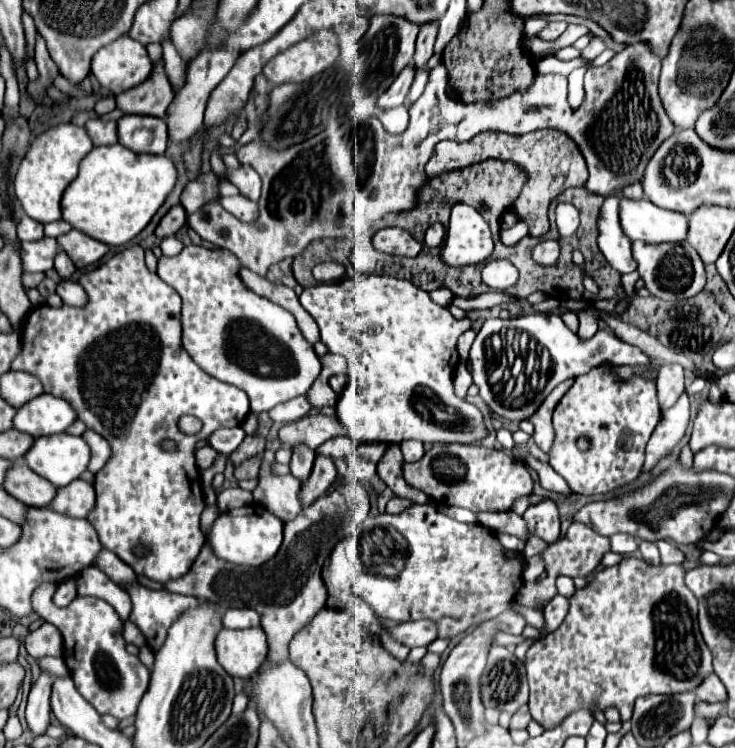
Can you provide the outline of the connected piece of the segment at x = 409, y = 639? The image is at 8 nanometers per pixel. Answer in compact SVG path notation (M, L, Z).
M407 621L407 623L395 623L387 627L387 633L397 641L407 645L409 649L413 647L427 647L431 641L437 639L437 631L433 621Z

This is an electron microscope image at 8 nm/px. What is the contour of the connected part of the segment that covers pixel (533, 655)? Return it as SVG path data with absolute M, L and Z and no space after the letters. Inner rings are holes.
M623 557L619 565L603 567L593 573L587 587L577 589L569 597L569 613L561 627L533 643L525 655L529 679L531 717L543 727L553 729L565 717L579 709L605 711L617 707L621 719L631 719L637 697L653 693L683 693L697 687L697 681L709 673L711 653L703 643L697 625L697 599L683 583L685 569L681 565L645 565L637 557Z

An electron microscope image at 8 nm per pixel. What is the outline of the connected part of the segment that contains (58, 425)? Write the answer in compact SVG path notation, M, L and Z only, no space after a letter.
M49 393L35 397L33 401L29 401L29 405L23 405L13 419L19 431L29 433L35 439L53 433L63 433L75 421L77 421L75 409L67 401L51 397Z

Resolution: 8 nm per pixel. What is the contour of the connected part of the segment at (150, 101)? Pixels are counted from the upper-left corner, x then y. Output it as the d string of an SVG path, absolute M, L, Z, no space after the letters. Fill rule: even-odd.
M163 59L153 65L151 75L141 85L117 95L115 99L117 99L117 107L123 113L153 115L153 117L165 119L167 107L173 101L173 89L165 73Z

